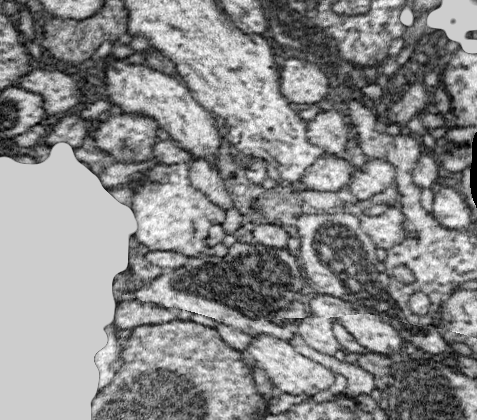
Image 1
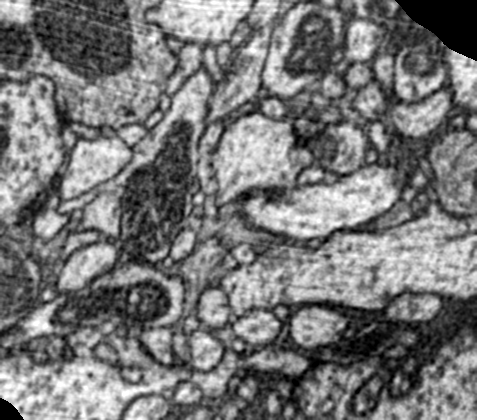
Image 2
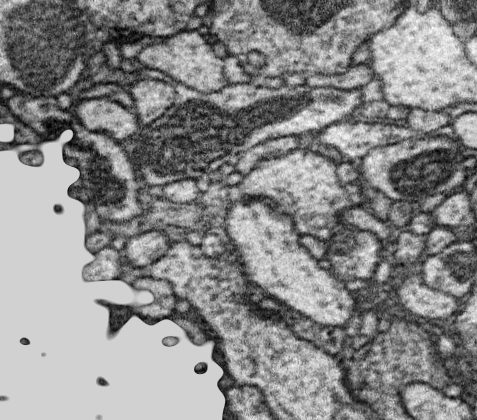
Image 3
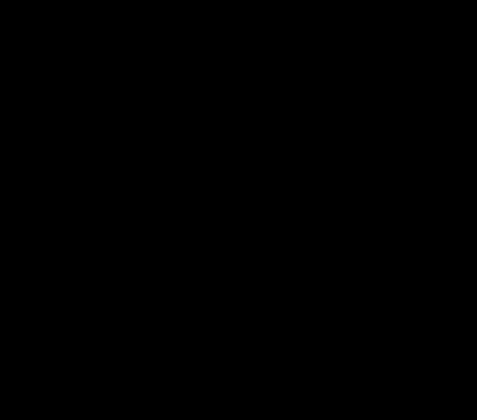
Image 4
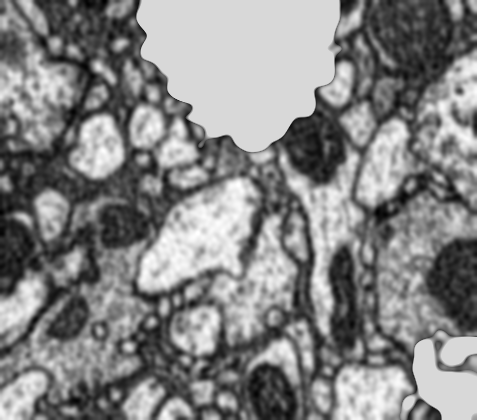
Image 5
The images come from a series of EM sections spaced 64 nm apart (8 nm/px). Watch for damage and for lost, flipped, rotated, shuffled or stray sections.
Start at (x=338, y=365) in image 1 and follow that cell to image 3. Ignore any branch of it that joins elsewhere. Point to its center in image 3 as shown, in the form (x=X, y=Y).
(x=113, y=49)

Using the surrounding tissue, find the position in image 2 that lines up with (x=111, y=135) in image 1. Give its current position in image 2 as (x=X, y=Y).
(x=351, y=141)

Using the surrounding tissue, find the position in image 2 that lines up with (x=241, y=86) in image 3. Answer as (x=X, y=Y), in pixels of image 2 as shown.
(x=143, y=138)

